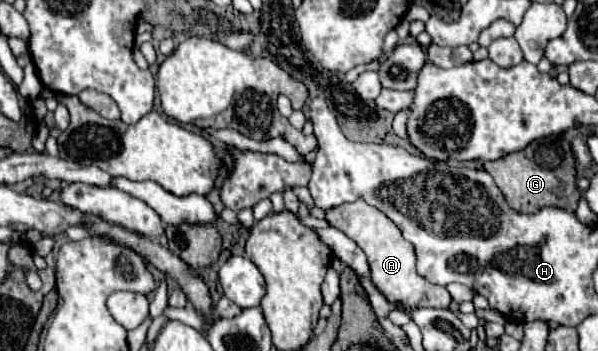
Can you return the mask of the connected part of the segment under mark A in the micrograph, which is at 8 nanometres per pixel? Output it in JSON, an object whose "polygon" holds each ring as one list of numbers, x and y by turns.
{"polygon":[[363,199,355,203,339,205,339,209,329,209,327,221,331,227,343,231,349,239,353,239,363,253,367,255,367,263,371,269,371,283,385,295,389,303,401,303,405,309,419,309,419,307,449,307,451,295,445,287,433,285,417,275,415,271,415,249,411,249,409,241,403,241,399,227,379,209,367,205]]}

